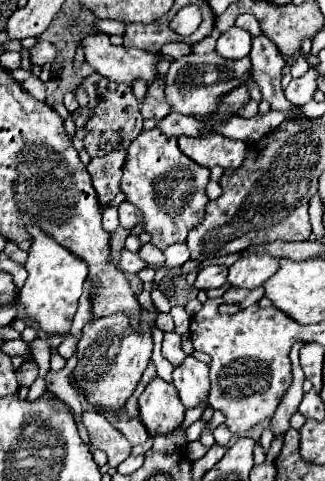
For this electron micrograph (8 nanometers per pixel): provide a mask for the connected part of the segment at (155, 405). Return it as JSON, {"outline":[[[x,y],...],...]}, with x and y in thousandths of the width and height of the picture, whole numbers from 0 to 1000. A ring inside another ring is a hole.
{"outline":[[[480,784],[468,788],[425,830],[431,871],[468,904],[529,900],[566,875],[566,842],[529,796]]]}

